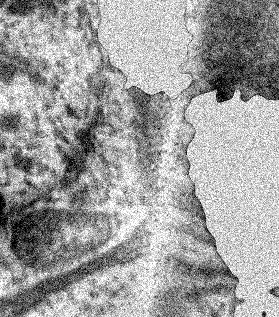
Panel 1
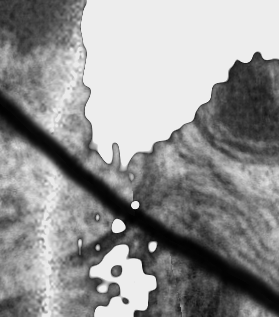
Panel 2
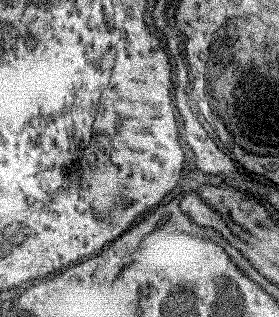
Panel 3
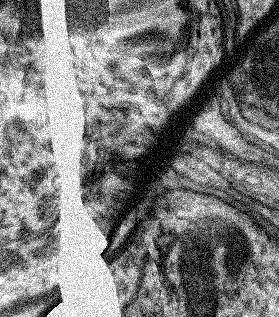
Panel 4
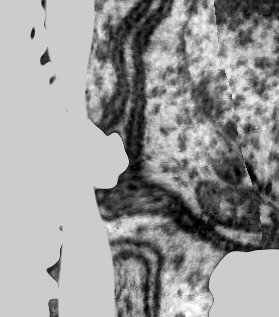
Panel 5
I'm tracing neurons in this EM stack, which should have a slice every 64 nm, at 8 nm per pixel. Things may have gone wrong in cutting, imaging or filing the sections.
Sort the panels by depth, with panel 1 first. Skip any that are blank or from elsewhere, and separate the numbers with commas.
1, 5, 2, 3, 4

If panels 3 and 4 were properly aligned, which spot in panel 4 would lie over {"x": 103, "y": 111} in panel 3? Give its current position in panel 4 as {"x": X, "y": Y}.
{"x": 166, "y": 103}

